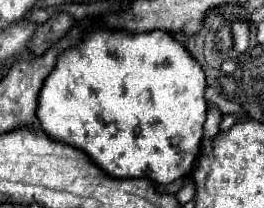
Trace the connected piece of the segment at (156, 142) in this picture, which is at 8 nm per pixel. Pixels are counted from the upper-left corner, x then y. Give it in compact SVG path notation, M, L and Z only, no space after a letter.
M91 26L83 34L83 38L77 46L71 46L63 54L59 54L59 62L55 64L55 70L51 70L51 78L47 78L47 82L43 82L43 90L39 90L37 114L39 114L41 128L51 138L57 138L59 142L69 142L71 146L81 148L109 176L113 176L113 178L149 178L157 184L169 184L183 176L183 162L187 162L187 166L193 166L195 158L199 156L199 154L195 154L195 150L183 150L183 142L187 142L187 146L195 146L195 142L201 142L201 138L203 138L203 122L205 122L205 114L207 114L205 86L207 86L207 82L205 82L205 72L203 72L201 64L187 52L187 48L181 42L177 42L165 30L153 30L147 34L111 34L111 30L99 30L99 26Z

